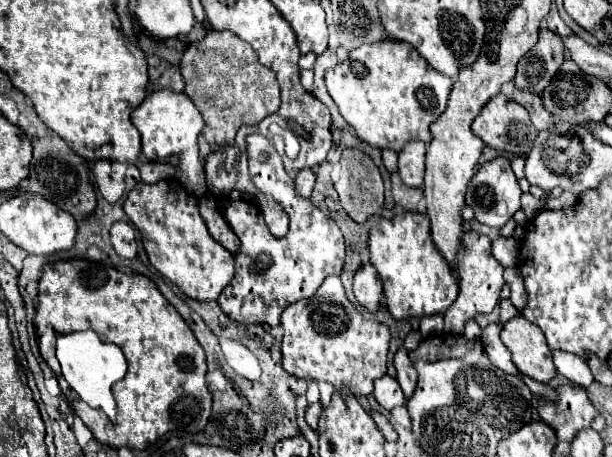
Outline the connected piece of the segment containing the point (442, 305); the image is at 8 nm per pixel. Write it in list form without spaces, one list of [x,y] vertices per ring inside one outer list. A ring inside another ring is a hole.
[[[406,211],[402,215],[392,215],[390,219],[374,219],[370,227],[370,261],[382,277],[386,307],[394,319],[444,313],[458,297],[458,275],[450,263],[440,257],[426,215]]]

